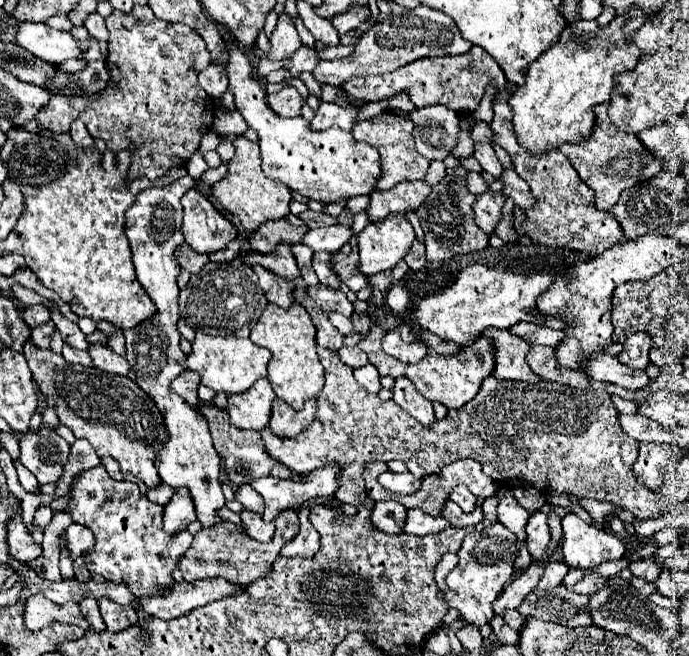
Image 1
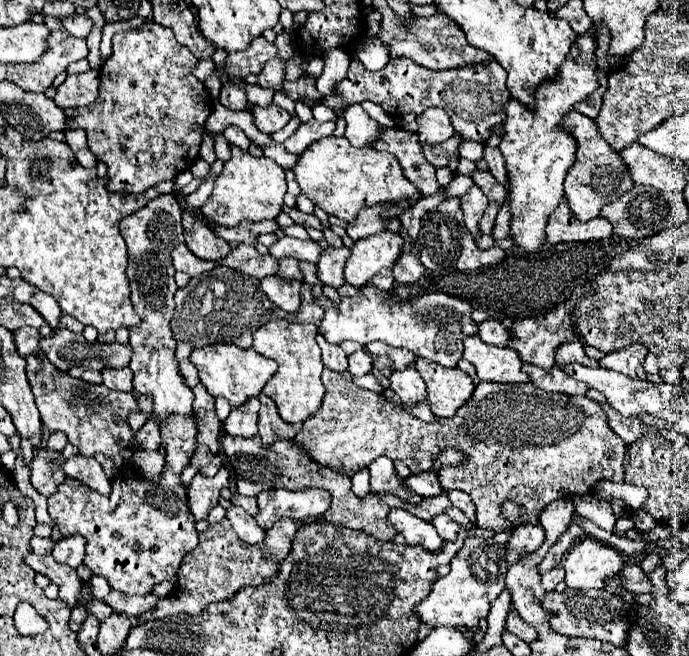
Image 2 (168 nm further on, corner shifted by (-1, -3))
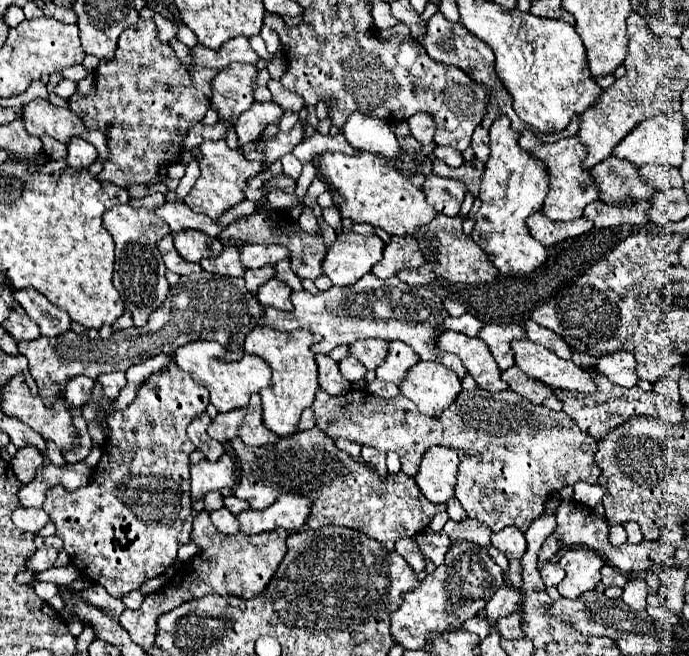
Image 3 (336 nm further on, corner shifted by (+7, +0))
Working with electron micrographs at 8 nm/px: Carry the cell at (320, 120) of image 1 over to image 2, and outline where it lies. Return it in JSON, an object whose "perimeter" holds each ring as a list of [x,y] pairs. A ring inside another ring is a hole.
{"perimeter":[[[311,120],[307,124],[301,124],[285,142],[285,150],[291,152],[291,154],[297,154],[303,152],[303,148],[309,148],[313,142],[325,138],[325,136],[331,136],[335,130],[335,122],[317,122],[317,120]]]}

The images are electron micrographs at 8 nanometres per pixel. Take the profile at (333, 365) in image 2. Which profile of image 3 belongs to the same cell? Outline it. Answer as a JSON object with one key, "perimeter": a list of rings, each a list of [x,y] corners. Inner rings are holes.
{"perimeter":[[[317,353],[315,361],[319,365],[319,385],[331,393],[331,395],[341,395],[347,393],[351,389],[351,383],[343,379],[341,371],[339,371],[339,363],[335,363],[329,355]]]}

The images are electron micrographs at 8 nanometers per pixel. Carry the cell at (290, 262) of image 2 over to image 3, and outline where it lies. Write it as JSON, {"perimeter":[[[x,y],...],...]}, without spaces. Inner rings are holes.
{"perimeter":[[[265,265],[261,269],[247,269],[247,273],[243,275],[247,281],[247,287],[253,289],[253,293],[257,293],[257,287],[267,283],[269,279],[275,277],[275,267],[273,265]]]}

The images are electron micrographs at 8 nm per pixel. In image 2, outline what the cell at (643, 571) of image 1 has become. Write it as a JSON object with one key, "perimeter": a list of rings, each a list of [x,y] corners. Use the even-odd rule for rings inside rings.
{"perimeter":[[[627,564],[619,572],[619,578],[621,578],[621,586],[633,594],[643,594],[643,592],[649,592],[651,588],[649,576],[637,564]]]}

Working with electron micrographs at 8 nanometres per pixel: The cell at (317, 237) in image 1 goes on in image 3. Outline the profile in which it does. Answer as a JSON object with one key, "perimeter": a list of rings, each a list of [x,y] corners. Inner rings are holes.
{"perimeter":[[[245,243],[241,247],[241,257],[245,269],[257,269],[263,265],[275,265],[283,259],[291,257],[291,251],[283,245],[251,245]]]}

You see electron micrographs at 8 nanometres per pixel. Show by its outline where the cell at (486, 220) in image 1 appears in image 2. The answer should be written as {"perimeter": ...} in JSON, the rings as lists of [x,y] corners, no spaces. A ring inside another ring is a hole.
{"perimeter":[[[473,186],[469,192],[459,196],[459,200],[461,200],[461,210],[463,210],[463,224],[469,228],[473,236],[477,236],[481,232],[479,220],[487,208],[487,198],[477,186]]]}

